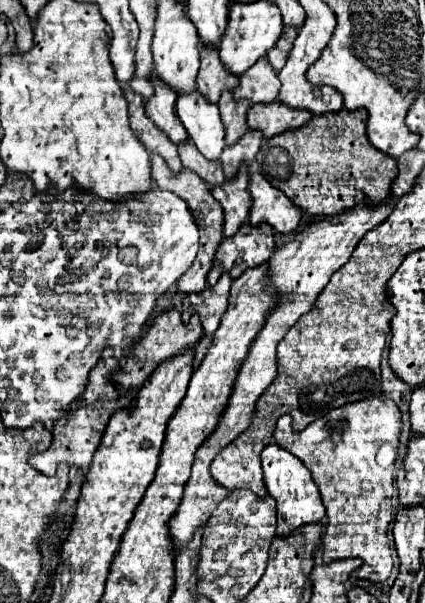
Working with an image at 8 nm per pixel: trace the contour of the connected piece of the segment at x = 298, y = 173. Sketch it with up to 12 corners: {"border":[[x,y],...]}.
{"border":[[365,108],[265,138],[259,172],[309,214],[387,202]]}

